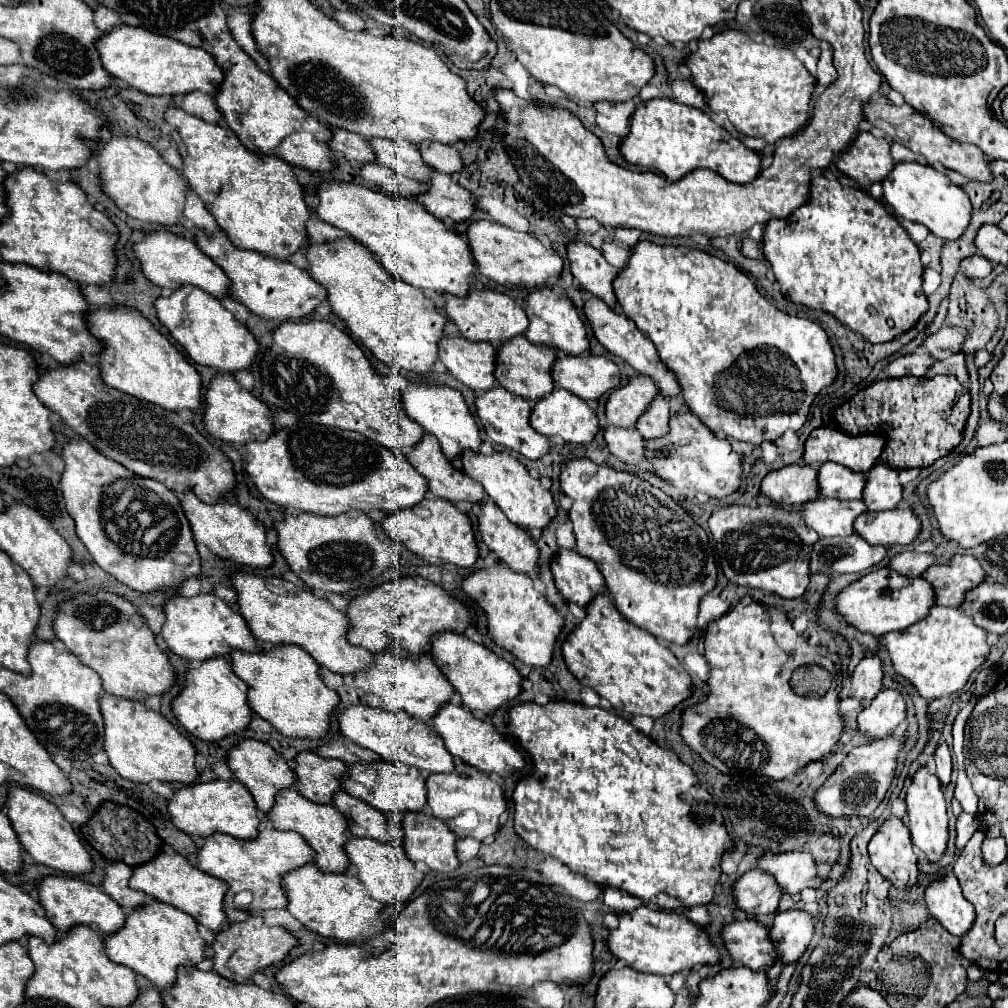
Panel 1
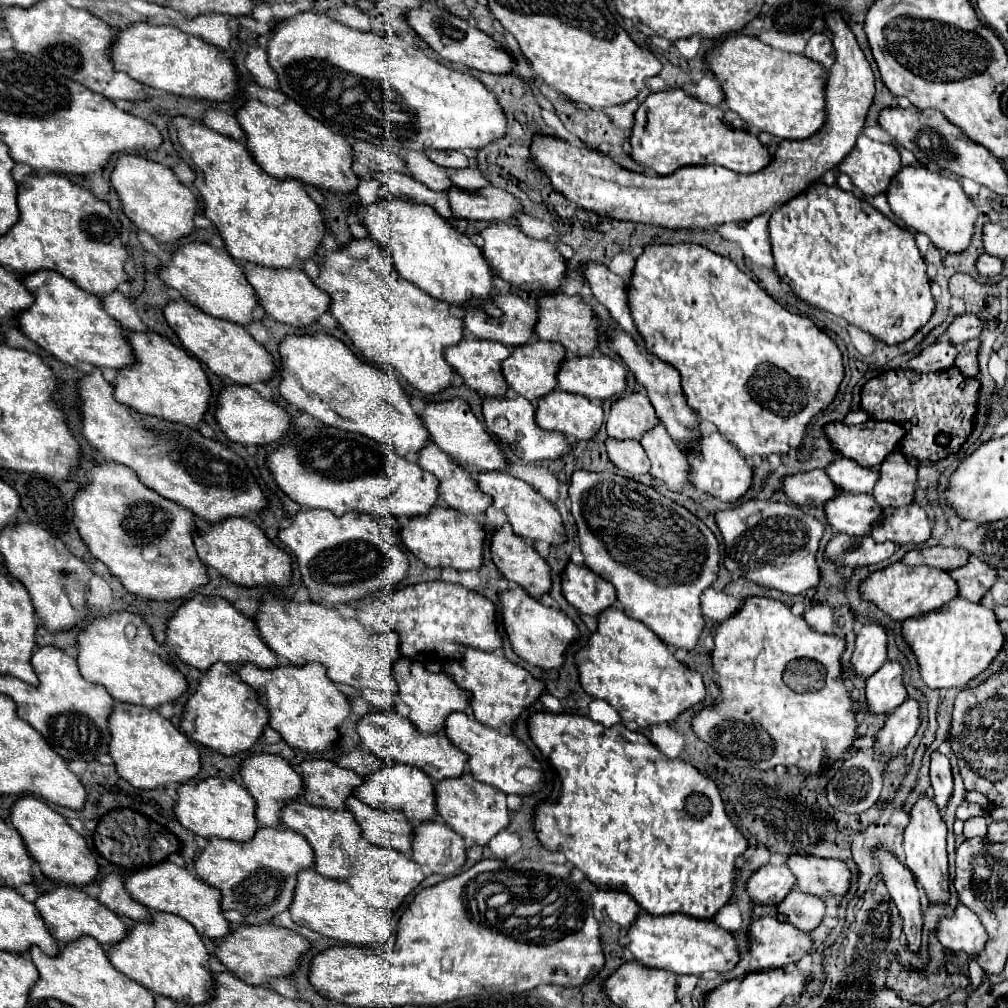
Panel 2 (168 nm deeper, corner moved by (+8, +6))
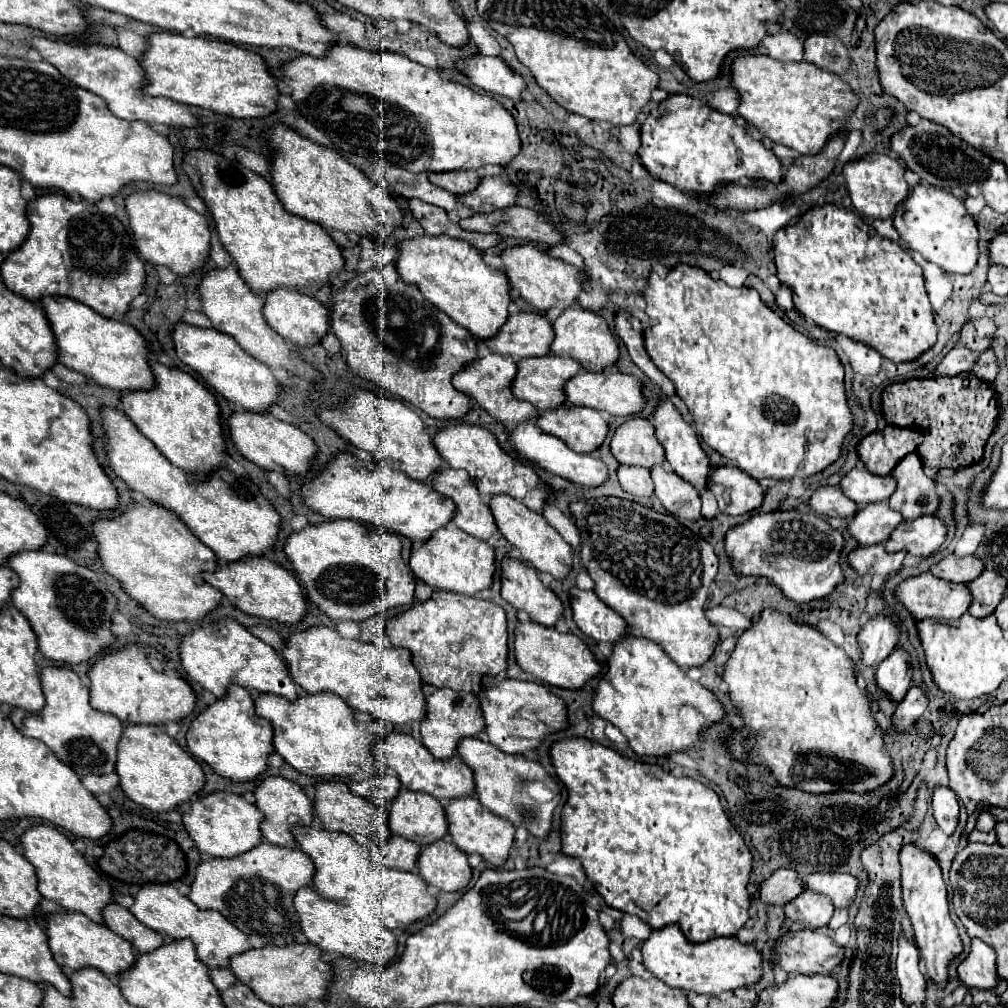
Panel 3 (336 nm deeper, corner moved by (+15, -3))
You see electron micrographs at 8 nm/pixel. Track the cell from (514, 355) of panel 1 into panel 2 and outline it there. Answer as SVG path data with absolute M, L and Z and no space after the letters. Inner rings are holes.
M534 339L526 345L512 349L512 355L502 363L502 373L506 377L508 387L516 395L526 397L528 401L536 401L538 397L544 397L552 393L552 389L556 389L556 373L564 359L566 359L566 349L562 345L556 345L552 341Z

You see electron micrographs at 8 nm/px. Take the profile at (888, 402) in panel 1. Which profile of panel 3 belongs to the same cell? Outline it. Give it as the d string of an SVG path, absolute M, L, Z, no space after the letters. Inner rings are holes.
M965 372L953 378L911 378L889 384L881 394L881 412L889 426L911 428L923 436L917 454L927 468L959 468L977 462L993 432L997 406L989 386Z

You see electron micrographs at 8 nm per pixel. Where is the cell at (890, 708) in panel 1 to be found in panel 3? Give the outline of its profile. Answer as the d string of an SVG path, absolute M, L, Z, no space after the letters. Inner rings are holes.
M897 648L877 666L877 688L889 696L893 702L901 702L911 686L911 666L909 654L903 648Z

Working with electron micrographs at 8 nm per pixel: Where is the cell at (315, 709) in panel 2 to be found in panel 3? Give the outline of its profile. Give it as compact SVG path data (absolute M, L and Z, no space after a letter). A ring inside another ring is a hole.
M333 692L301 694L297 700L287 700L275 694L259 694L255 698L255 710L273 724L275 750L301 774L321 778L353 776L367 780L381 768L371 752L373 742L359 742L361 734L355 726L353 708L349 708Z

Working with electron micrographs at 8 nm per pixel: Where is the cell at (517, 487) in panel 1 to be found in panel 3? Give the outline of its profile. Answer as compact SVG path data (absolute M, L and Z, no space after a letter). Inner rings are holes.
M507 494L493 496L489 500L489 508L493 512L499 532L509 540L509 544L519 548L525 562L529 562L533 568L541 572L551 574L553 578L565 578L565 574L569 574L573 562L573 550L541 514L529 510L527 506L521 506L521 502L515 502Z

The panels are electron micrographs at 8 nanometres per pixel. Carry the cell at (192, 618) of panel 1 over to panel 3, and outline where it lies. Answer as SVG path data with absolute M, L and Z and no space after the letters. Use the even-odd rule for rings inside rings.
M221 618L214 624L199 626L185 634L179 642L181 666L201 688L213 692L217 698L225 696L229 684L239 684L243 688L253 688L257 692L269 692L283 696L287 700L297 698L293 680L281 654L277 654L269 644L255 638L247 628L231 618Z

